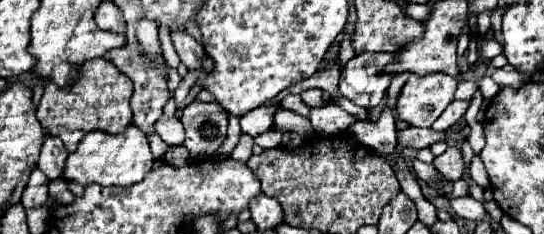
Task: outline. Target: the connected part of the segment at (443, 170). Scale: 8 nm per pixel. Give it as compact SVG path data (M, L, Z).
M448 147L442 155L438 155L432 163L438 171L438 175L446 181L458 181L464 175L464 159L462 153L456 147Z

